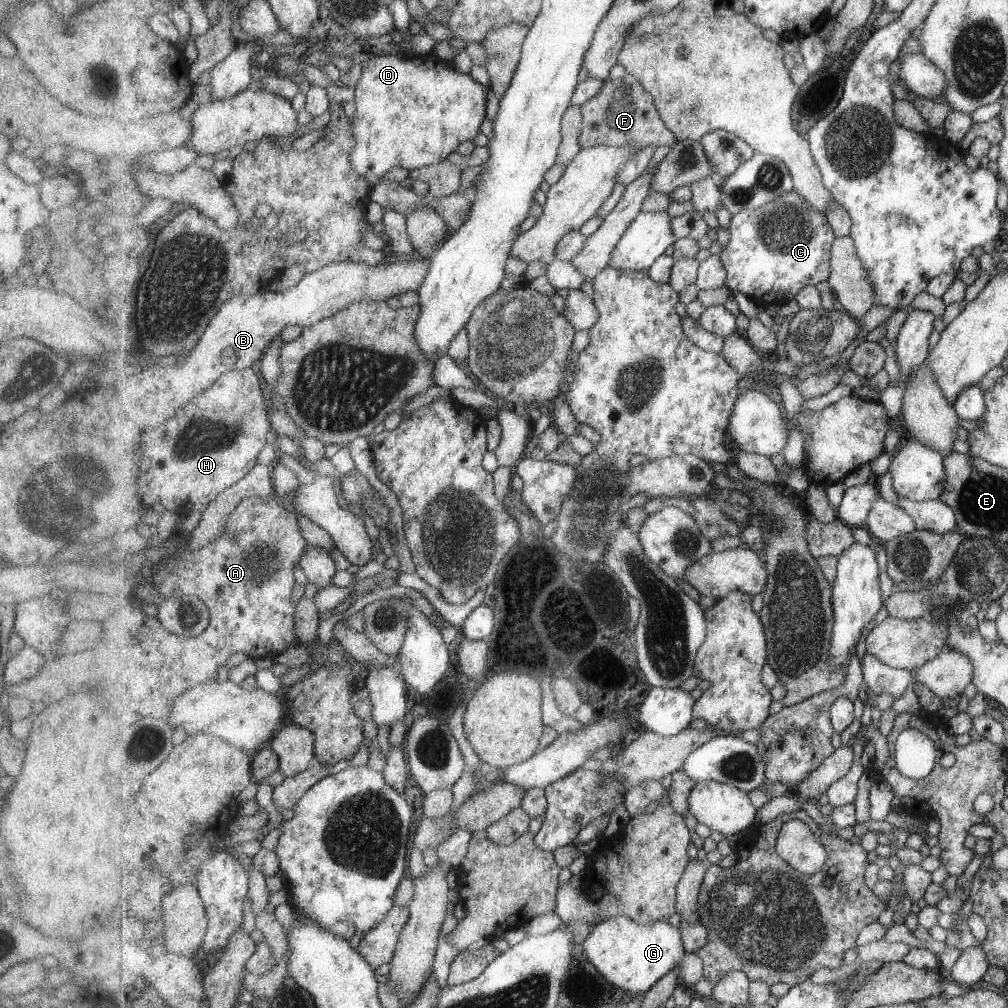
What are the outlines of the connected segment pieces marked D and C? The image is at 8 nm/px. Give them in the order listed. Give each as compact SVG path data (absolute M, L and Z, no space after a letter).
M375 54L361 64L362 74L354 89L356 109L351 118L355 130L355 150L351 160L355 172L367 178L375 187L383 181L392 168L419 170L443 162L451 152L480 133L485 122L489 85L479 84L469 74L459 72L453 63L445 62L433 54L409 57L404 54Z
M795 190L775 198L757 210L732 215L728 231L730 241L720 250L723 266L728 272L726 285L732 291L742 292L763 308L793 300L806 286L830 279L832 248L838 236L828 223L825 213L817 212Z

